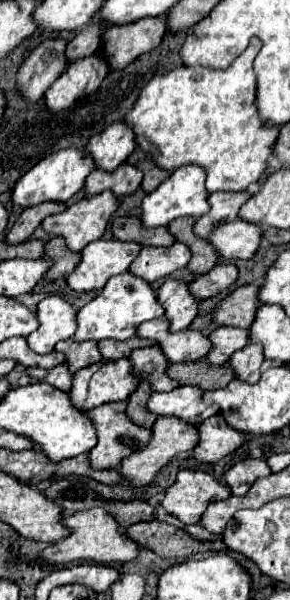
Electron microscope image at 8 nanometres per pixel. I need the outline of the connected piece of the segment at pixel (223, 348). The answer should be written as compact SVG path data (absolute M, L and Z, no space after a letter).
M219 327L209 333L209 339L213 343L213 351L209 351L209 357L205 359L213 365L221 365L229 359L229 355L249 345L249 329Z

